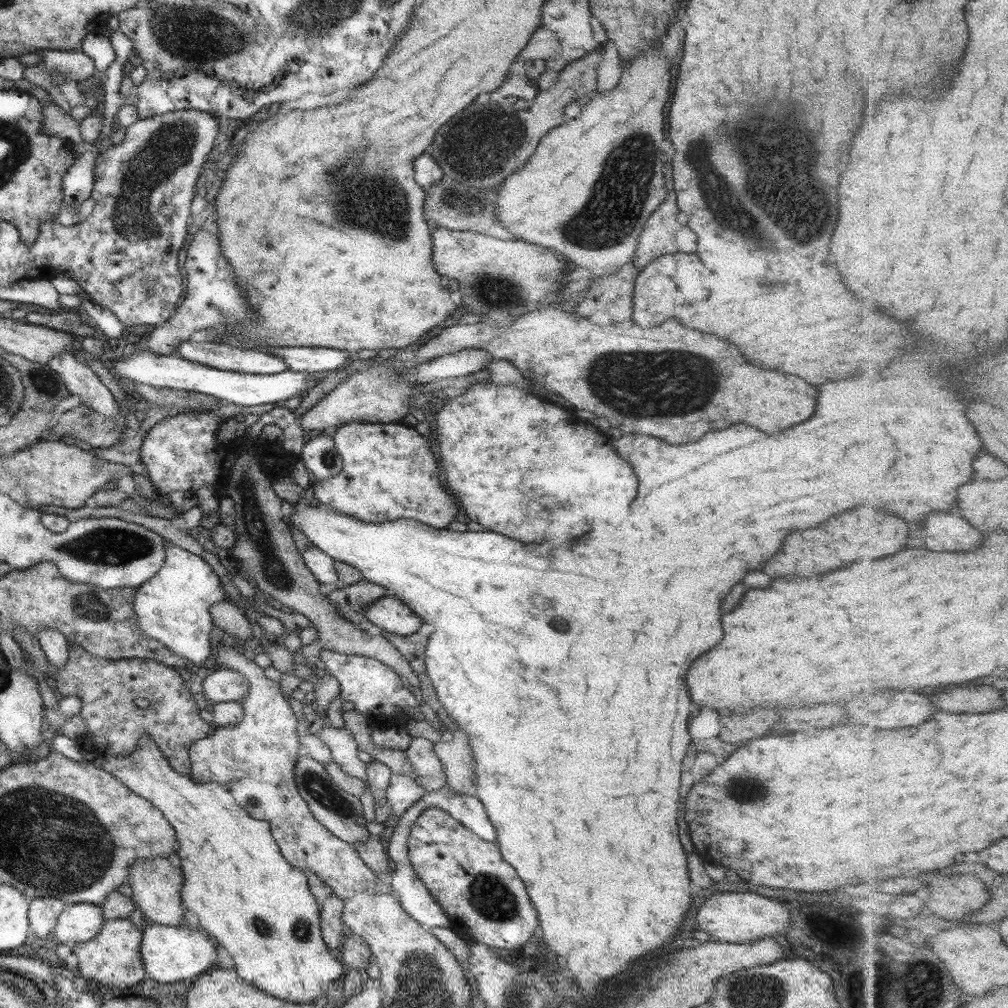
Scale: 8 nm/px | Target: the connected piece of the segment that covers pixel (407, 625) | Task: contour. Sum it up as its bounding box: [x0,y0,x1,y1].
[363,594,422,636]

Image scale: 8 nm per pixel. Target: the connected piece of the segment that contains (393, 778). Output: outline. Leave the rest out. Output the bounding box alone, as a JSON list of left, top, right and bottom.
[385,774,425,815]

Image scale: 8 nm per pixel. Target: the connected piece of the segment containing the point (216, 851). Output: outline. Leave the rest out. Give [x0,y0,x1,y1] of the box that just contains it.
[100,735,345,1004]

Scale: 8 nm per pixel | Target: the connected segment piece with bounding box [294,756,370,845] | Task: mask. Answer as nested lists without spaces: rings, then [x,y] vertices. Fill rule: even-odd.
[[[309,757],[296,758],[294,766],[294,782],[296,790],[307,804],[311,816],[335,838],[355,844],[363,842],[370,836],[365,829],[365,820],[361,813],[361,803],[356,796],[341,790],[330,778],[324,765]]]

